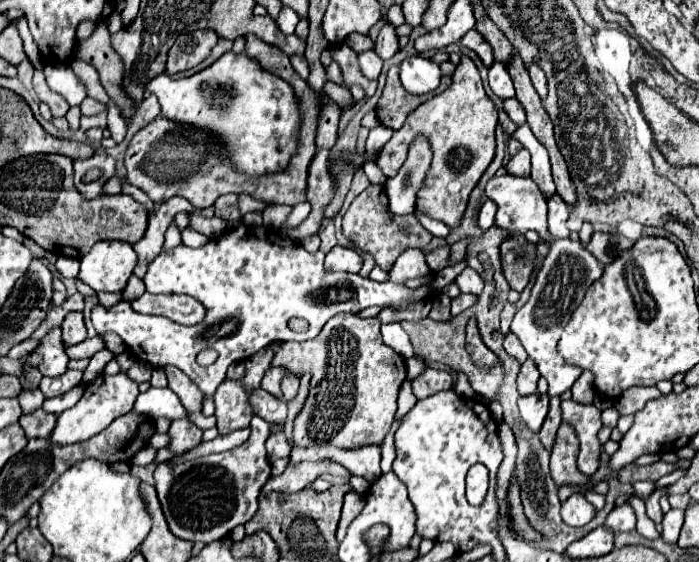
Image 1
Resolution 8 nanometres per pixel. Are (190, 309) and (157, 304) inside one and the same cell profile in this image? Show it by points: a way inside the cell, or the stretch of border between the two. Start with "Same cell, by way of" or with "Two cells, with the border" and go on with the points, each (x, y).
Same cell, by way of (174, 304)

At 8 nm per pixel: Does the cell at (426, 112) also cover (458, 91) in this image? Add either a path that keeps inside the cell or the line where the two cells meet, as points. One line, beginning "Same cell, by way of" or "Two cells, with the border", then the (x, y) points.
Same cell, by way of (443, 106)

